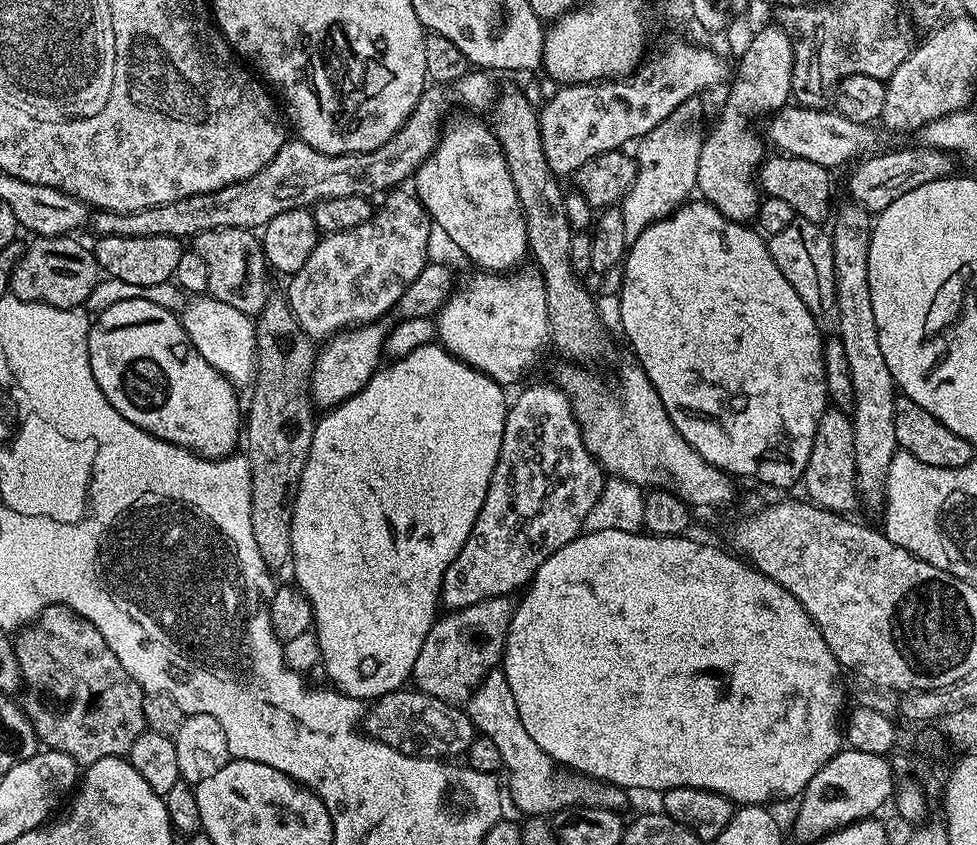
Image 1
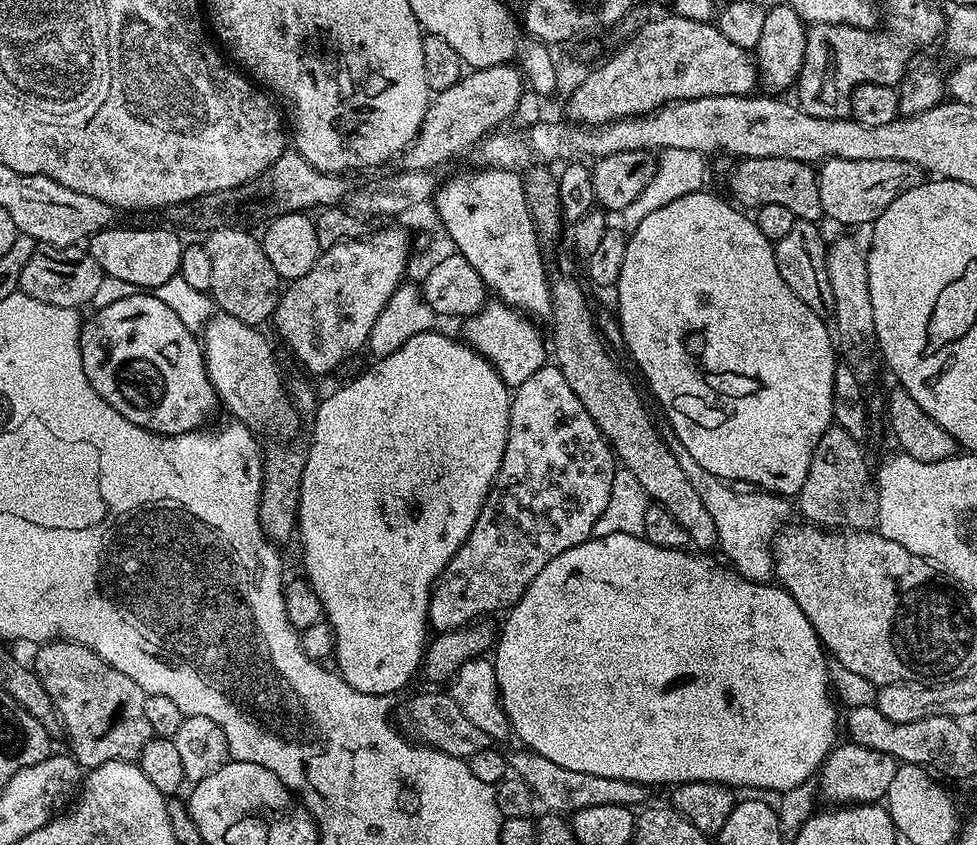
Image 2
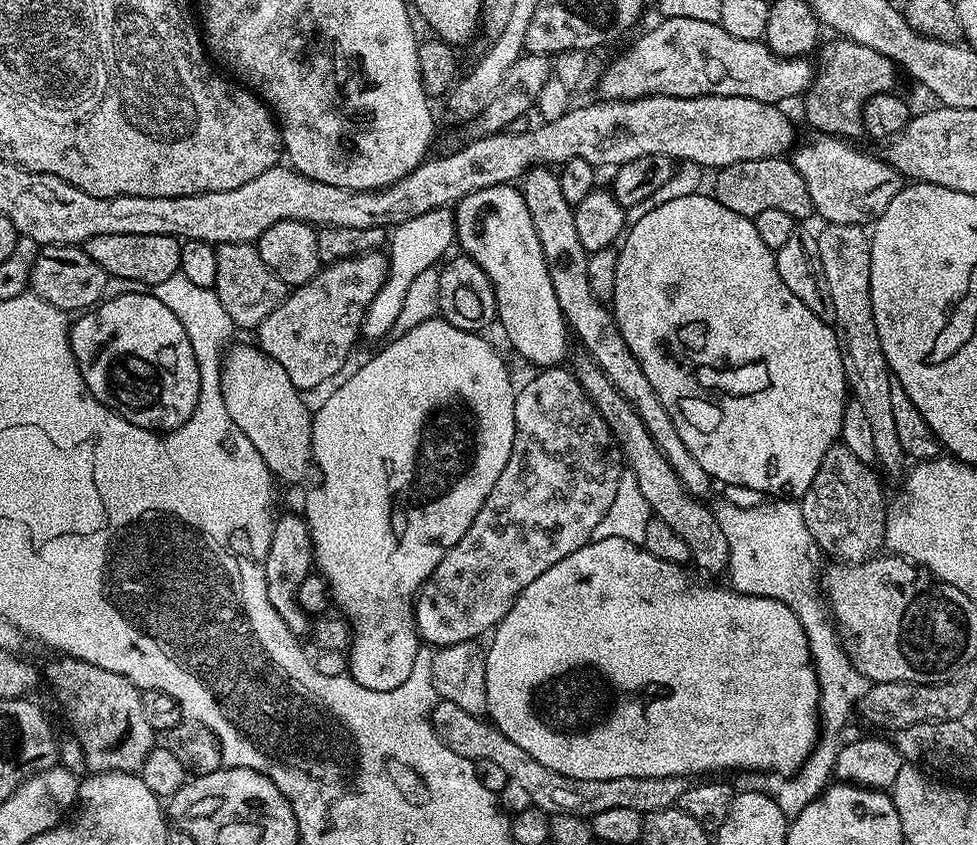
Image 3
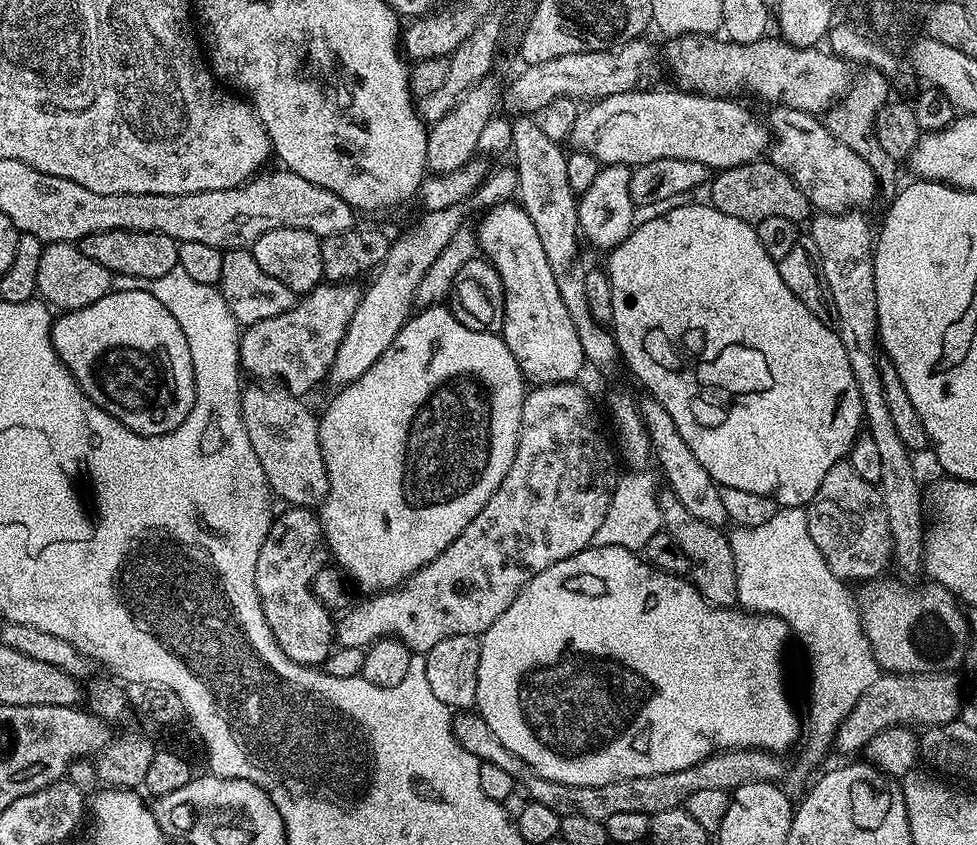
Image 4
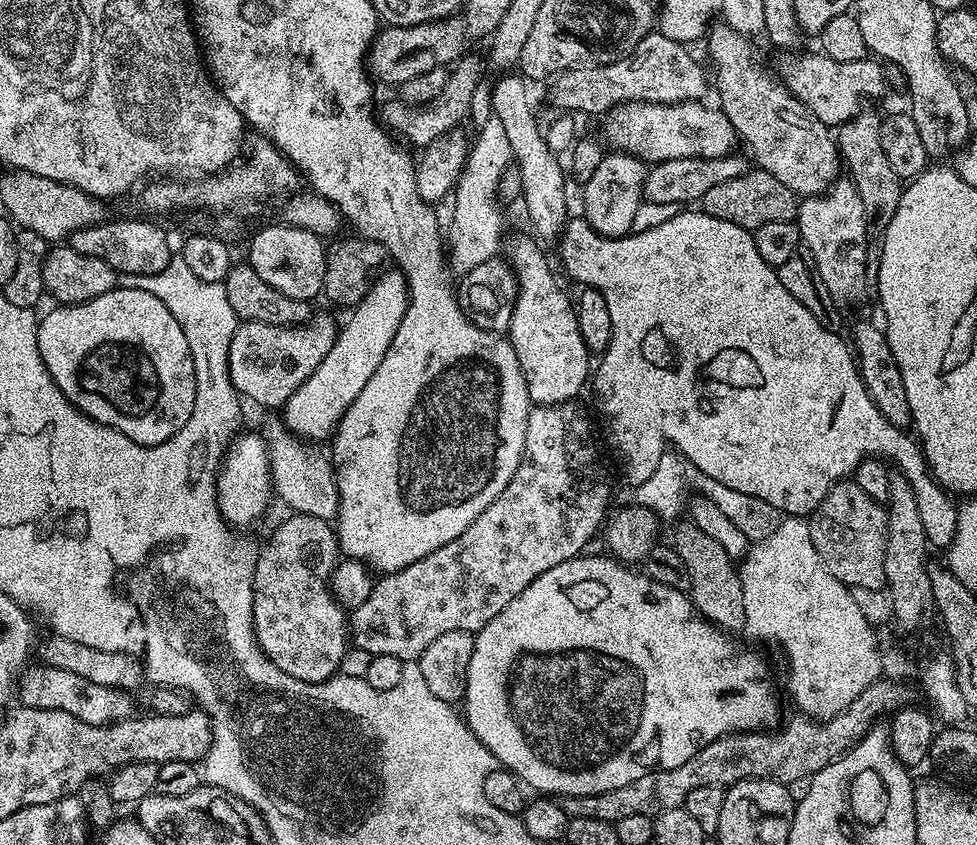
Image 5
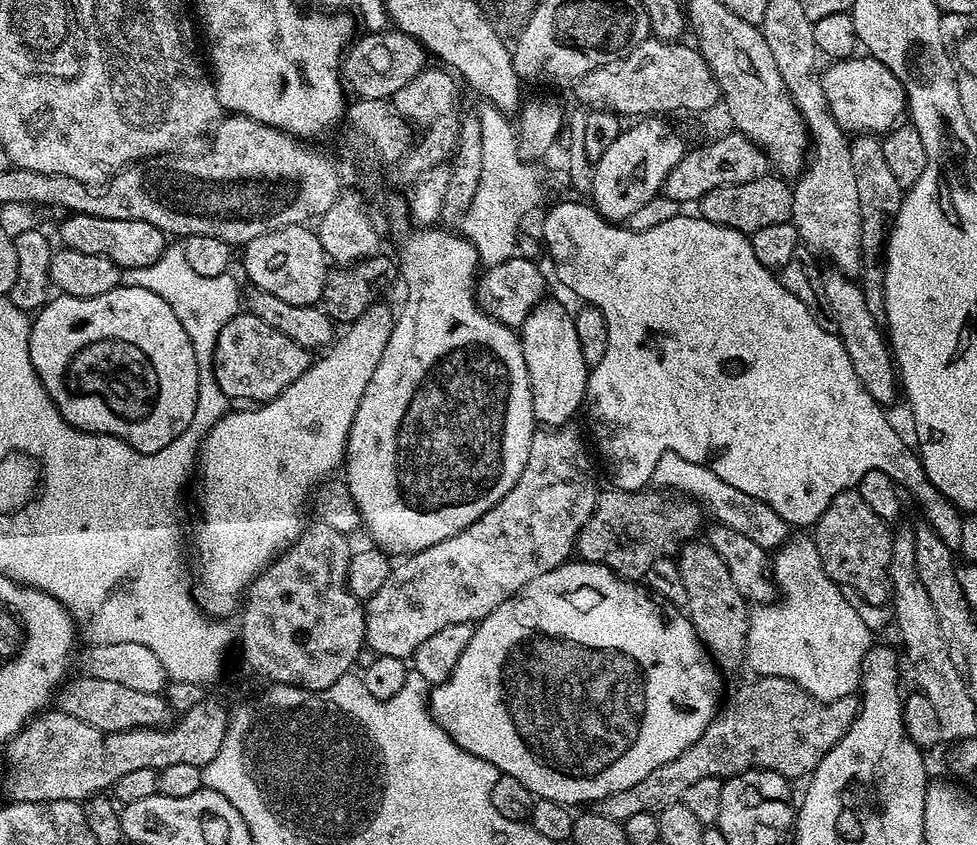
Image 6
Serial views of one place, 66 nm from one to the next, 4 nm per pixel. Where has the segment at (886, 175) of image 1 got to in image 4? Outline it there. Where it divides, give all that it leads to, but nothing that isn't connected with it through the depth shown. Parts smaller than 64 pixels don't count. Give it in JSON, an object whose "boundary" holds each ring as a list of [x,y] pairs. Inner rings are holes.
{"boundary":[[[773,107],[773,112],[766,116],[766,123],[770,129],[770,159],[774,166],[778,166],[789,176],[806,194],[809,205],[820,212],[847,212],[849,210],[867,209],[867,204],[878,196],[878,185],[874,170],[854,154],[854,150],[842,146],[830,130],[826,130],[823,119],[819,115],[793,108]]]}

